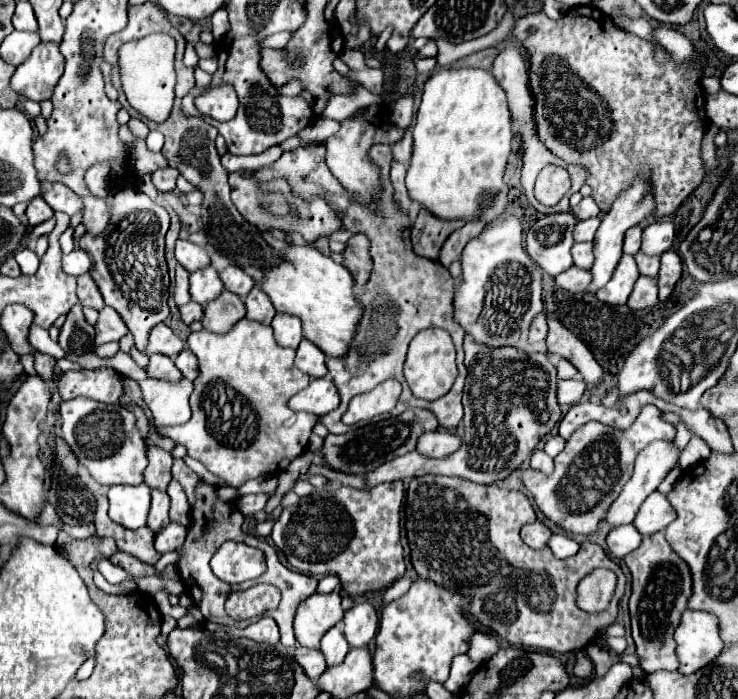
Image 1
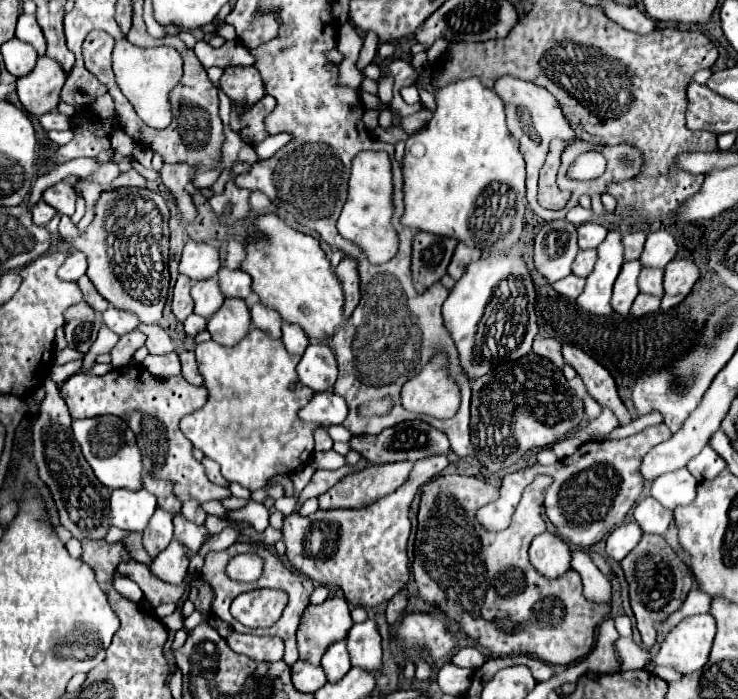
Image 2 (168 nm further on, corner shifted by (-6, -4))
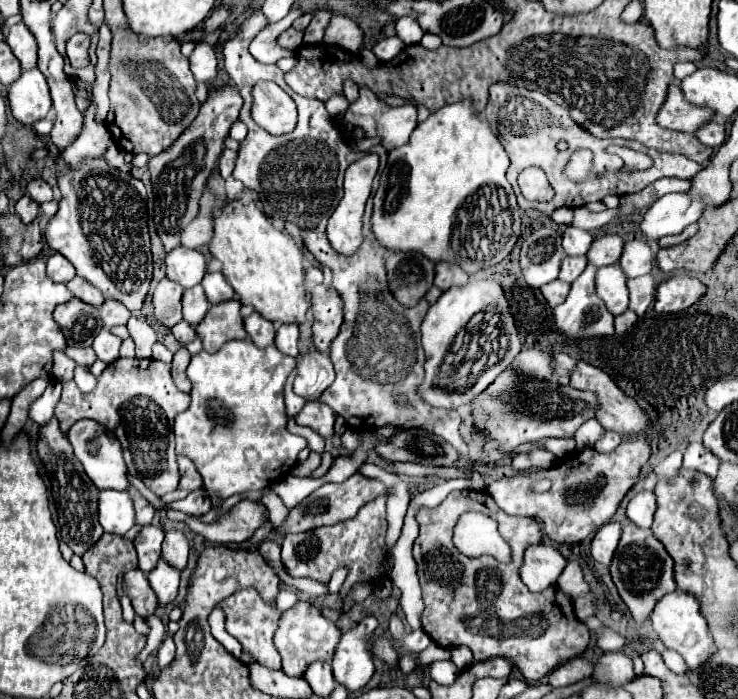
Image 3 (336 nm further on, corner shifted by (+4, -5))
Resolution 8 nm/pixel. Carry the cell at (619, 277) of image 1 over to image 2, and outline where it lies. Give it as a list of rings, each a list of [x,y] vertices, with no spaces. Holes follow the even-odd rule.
[[[627,261],[621,267],[621,273],[615,281],[613,287],[613,297],[611,297],[611,307],[615,313],[619,315],[627,315],[635,297],[639,295],[639,287],[637,287],[637,277],[641,271],[641,263],[639,261]]]

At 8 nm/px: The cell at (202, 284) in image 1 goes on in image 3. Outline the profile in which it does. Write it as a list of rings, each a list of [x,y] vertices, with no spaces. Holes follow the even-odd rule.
[[[201,284],[183,292],[183,320],[187,320],[189,324],[197,326],[205,318],[209,306],[211,304],[209,304]]]

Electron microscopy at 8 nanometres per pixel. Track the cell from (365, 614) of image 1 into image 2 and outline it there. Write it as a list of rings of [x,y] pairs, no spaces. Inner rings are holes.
[[[367,619],[363,623],[355,623],[347,635],[347,651],[353,667],[361,667],[369,673],[381,669],[381,635],[377,631],[377,623]]]

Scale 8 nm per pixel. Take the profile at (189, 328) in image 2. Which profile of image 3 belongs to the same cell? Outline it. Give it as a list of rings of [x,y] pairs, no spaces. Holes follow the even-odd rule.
[[[181,320],[179,324],[175,324],[173,328],[171,328],[171,332],[173,332],[173,336],[177,338],[177,342],[179,344],[187,344],[187,342],[191,342],[197,334],[195,334],[195,328],[189,324],[189,322],[185,322],[185,320]]]

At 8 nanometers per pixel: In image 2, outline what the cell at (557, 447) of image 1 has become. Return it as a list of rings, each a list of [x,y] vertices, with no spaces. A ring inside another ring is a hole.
[[[572,437],[558,443],[552,450],[559,459],[564,459],[572,455],[581,445],[582,442],[577,437]]]

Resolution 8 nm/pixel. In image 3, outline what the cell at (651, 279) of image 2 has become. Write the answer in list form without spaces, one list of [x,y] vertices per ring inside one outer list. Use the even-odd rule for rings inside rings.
[[[645,274],[641,278],[629,278],[627,280],[627,288],[629,288],[629,298],[631,298],[629,308],[633,308],[639,316],[645,314],[649,304],[653,302],[653,294],[655,294],[653,276]]]

